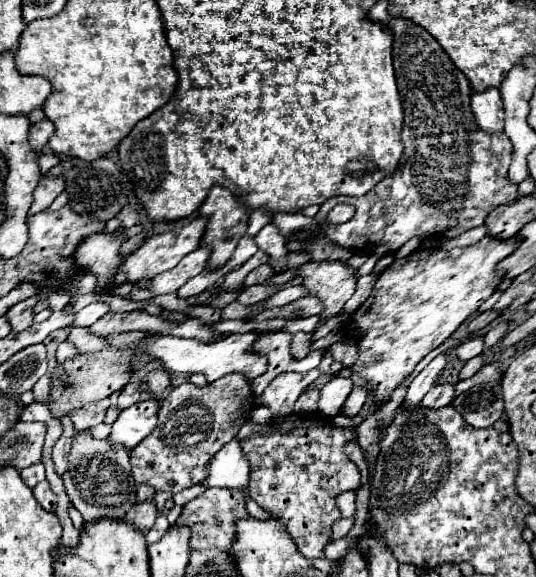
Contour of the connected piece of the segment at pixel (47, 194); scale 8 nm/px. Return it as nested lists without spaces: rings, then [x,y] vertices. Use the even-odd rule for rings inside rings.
[[[42,178],[34,190],[34,202],[30,206],[28,216],[34,216],[34,214],[46,210],[56,200],[56,196],[62,194],[62,190],[64,190],[62,178]]]

